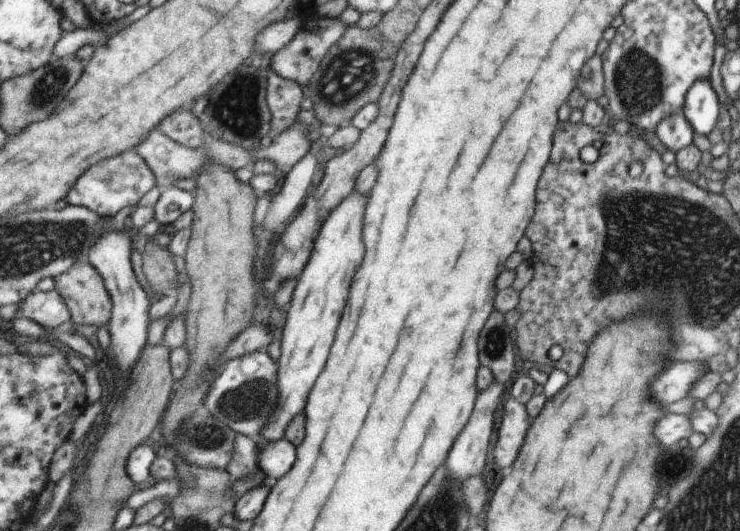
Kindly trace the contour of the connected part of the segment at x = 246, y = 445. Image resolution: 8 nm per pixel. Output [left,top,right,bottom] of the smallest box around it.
[228,433,257,483]

